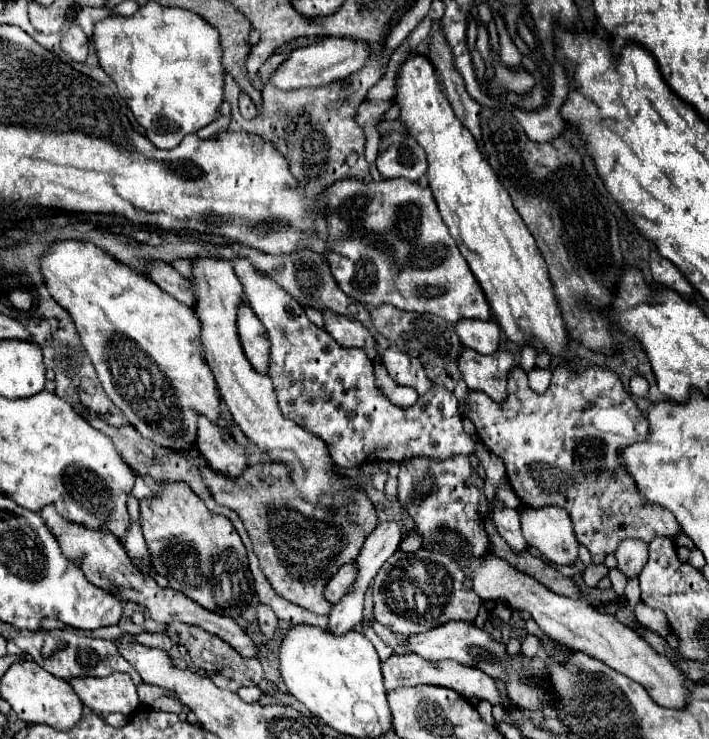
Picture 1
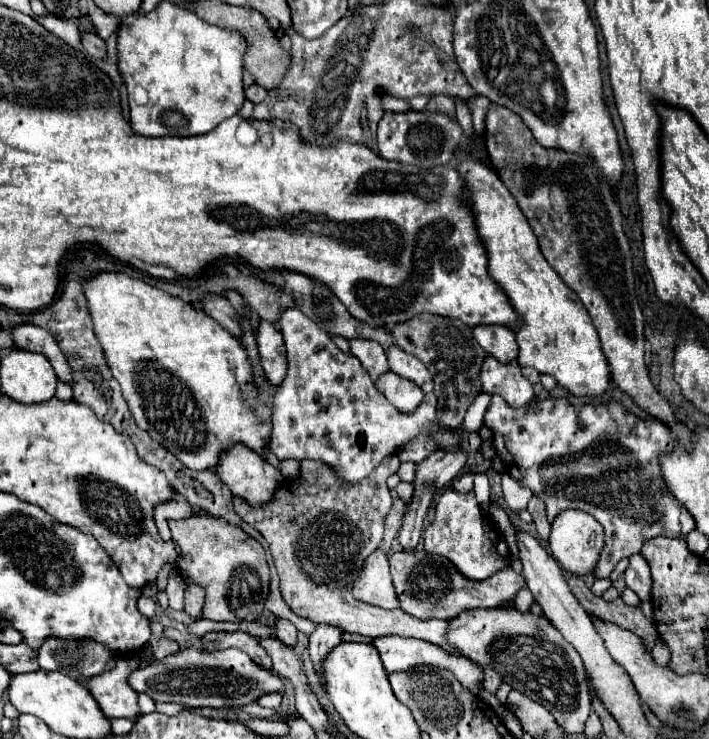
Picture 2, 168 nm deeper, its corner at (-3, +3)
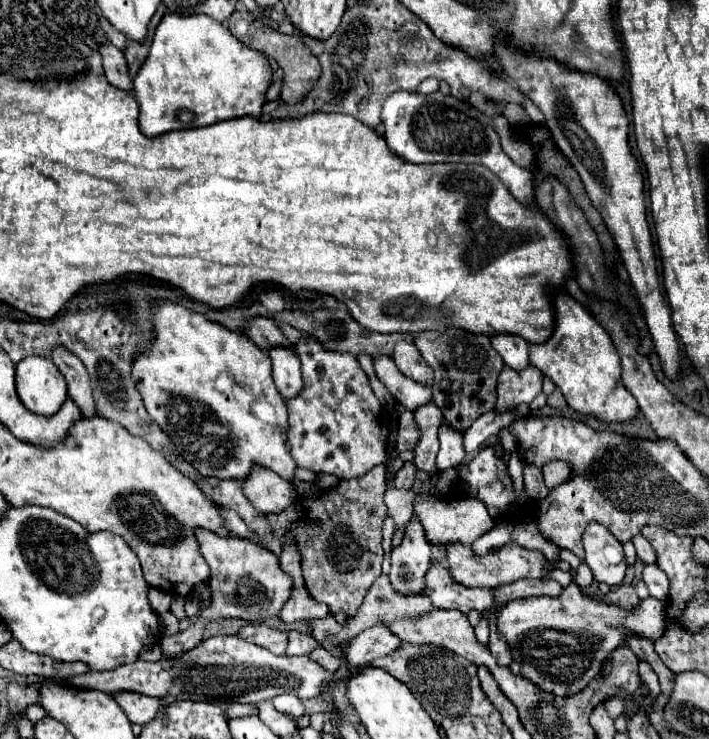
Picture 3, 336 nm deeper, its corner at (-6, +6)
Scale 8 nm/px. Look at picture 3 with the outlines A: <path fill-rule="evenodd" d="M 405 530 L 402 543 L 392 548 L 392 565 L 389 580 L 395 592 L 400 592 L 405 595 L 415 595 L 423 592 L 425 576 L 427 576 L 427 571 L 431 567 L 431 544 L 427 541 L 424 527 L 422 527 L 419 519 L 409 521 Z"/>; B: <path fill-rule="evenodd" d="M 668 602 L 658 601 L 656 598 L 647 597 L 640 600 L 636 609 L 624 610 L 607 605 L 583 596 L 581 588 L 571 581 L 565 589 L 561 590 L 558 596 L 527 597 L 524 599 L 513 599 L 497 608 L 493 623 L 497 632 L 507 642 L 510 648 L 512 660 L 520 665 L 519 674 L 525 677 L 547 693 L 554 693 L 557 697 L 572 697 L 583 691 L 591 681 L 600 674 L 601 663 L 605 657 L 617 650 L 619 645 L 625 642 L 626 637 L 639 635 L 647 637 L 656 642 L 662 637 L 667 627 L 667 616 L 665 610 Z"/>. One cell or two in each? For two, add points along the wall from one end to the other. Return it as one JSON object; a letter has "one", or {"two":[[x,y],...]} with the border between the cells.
{"A":"one","B":"one"}

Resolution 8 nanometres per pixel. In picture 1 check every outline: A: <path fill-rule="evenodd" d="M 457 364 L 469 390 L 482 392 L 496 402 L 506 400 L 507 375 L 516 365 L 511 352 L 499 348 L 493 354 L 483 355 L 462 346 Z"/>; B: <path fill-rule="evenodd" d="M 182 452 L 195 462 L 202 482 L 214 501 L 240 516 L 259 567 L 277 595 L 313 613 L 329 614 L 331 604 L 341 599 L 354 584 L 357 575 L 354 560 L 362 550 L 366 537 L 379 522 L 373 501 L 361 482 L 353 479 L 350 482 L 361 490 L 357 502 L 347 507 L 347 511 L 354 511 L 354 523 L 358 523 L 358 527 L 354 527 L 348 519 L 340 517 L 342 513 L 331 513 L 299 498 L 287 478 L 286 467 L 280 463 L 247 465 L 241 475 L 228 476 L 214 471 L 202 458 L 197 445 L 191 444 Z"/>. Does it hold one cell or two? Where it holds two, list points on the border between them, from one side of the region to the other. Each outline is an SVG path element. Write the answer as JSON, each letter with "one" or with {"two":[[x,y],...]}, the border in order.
{"A":"one","B":{"two":[[353,562],[344,563],[322,586],[322,596],[331,603]]}}

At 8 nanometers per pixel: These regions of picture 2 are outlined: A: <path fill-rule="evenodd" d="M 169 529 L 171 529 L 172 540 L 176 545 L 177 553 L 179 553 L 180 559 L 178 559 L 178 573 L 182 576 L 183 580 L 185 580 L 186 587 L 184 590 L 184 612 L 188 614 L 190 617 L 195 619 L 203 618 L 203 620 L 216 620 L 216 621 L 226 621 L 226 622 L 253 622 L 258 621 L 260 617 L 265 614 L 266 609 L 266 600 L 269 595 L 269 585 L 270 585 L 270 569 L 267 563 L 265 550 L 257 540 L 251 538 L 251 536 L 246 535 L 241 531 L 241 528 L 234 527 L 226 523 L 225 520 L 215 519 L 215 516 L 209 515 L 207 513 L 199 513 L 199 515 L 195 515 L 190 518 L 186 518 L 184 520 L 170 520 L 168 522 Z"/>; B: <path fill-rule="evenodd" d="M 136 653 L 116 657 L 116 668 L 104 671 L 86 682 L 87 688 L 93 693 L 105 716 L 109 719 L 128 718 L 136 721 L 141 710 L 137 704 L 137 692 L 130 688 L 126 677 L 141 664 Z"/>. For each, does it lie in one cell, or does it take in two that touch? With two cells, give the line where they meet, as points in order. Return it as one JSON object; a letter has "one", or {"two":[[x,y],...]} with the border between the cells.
{"A":{"two":[[186,583],[198,583],[204,590],[205,595],[200,610],[200,617]]},"B":"one"}

